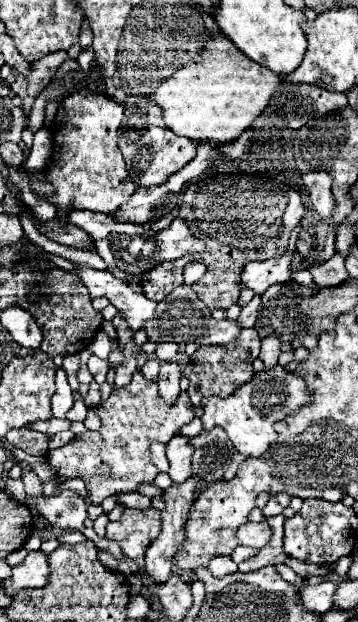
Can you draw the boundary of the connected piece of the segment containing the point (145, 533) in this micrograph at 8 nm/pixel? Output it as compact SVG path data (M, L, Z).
M152 506L148 510L126 508L118 522L108 522L106 538L116 540L122 548L122 554L134 560L134 564L142 566L146 544L158 538L160 528L160 510Z

